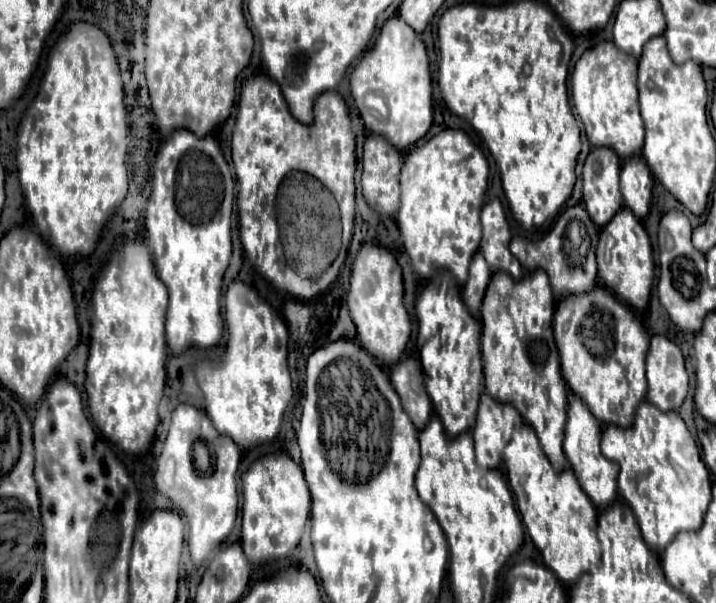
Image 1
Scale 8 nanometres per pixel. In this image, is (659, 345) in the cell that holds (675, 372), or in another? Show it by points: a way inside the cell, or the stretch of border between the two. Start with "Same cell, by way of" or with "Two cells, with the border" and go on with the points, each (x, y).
Same cell, by way of (676, 355)

